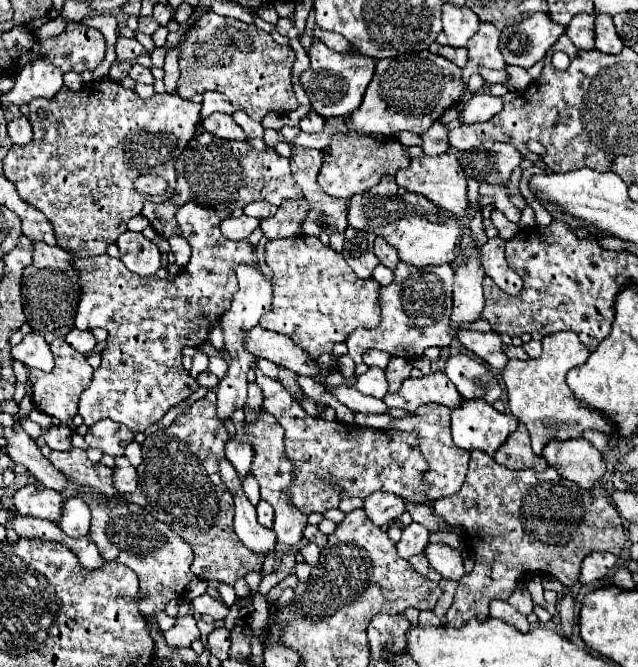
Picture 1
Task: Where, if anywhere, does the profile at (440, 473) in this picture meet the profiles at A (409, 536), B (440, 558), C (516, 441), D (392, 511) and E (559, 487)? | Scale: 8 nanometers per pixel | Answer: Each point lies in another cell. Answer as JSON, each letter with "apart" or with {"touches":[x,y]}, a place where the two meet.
{"A":"apart","B":"apart","C":"apart","D":"apart","E":{"touches":[461,484]}}

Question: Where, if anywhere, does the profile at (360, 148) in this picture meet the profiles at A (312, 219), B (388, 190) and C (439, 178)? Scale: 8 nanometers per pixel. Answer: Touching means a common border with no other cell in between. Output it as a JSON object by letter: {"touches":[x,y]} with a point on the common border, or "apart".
{"A":{"touches":[318,173]},"B":{"touches":[379,179]},"C":{"touches":[403,167]}}

